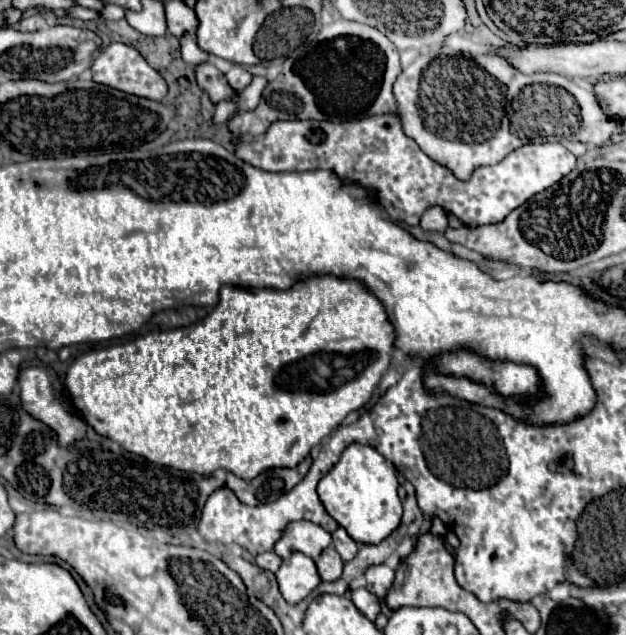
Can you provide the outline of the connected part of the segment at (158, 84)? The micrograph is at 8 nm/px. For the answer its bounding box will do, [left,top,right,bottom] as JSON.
[91,43,167,101]

